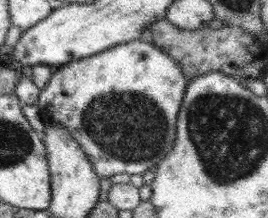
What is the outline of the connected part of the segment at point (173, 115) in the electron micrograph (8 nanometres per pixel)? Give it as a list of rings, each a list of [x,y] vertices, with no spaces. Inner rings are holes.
[[[133,40],[131,42],[121,43],[117,46],[105,49],[99,54],[88,56],[74,62],[67,63],[63,66],[55,67],[54,73],[51,75],[49,82],[45,85],[45,88],[40,90],[39,96],[36,100],[36,105],[40,108],[41,120],[43,120],[44,126],[48,124],[62,124],[69,131],[69,134],[73,137],[73,140],[84,150],[87,155],[87,160],[92,164],[94,171],[101,177],[110,178],[115,174],[127,173],[141,174],[143,175],[146,170],[155,170],[156,166],[172,152],[172,148],[176,139],[176,122],[178,112],[185,94],[185,87],[189,82],[183,73],[183,67],[173,61],[166,52],[163,52],[161,48],[153,43],[143,42],[140,40]]]

